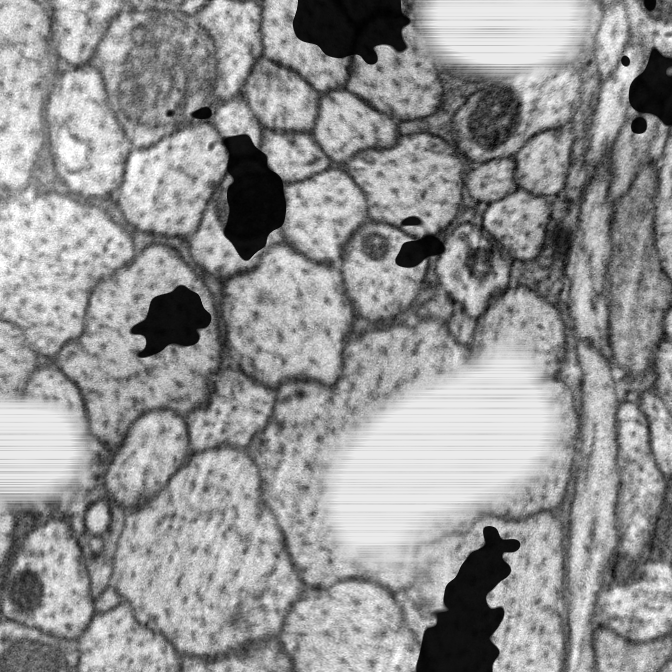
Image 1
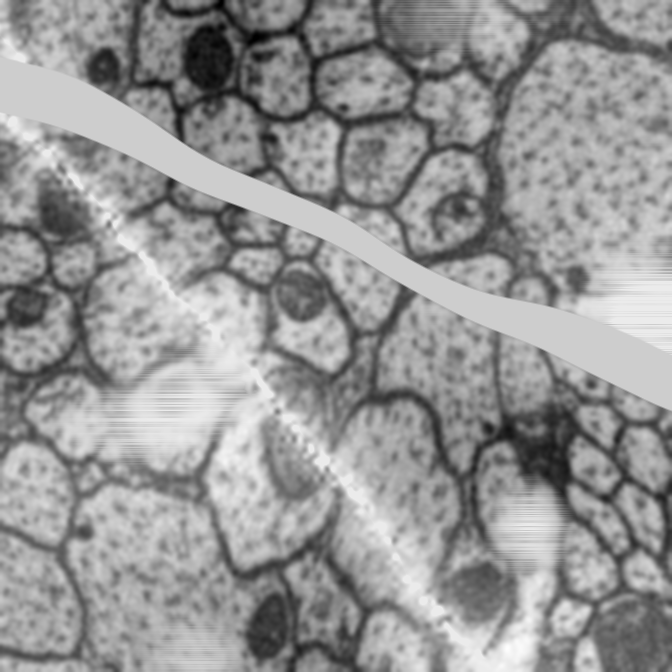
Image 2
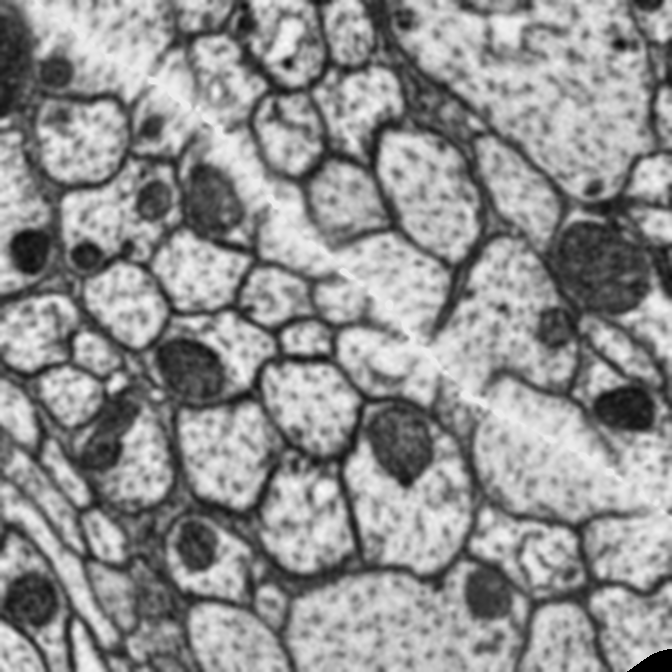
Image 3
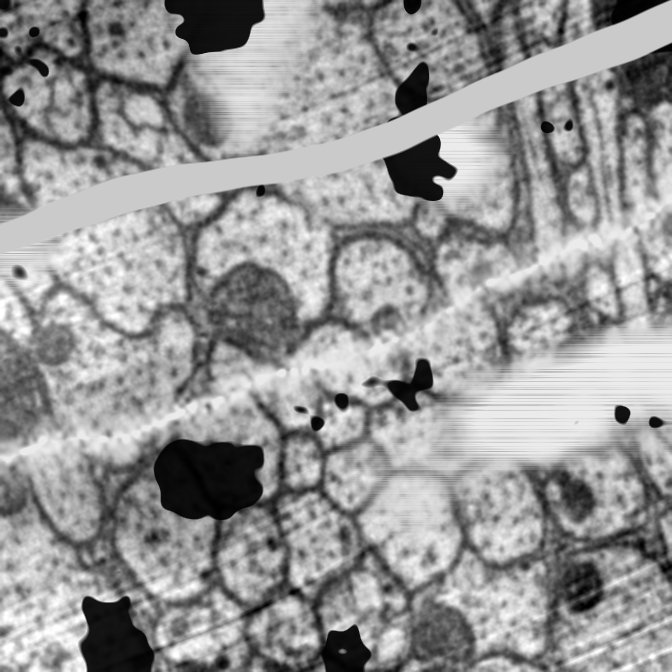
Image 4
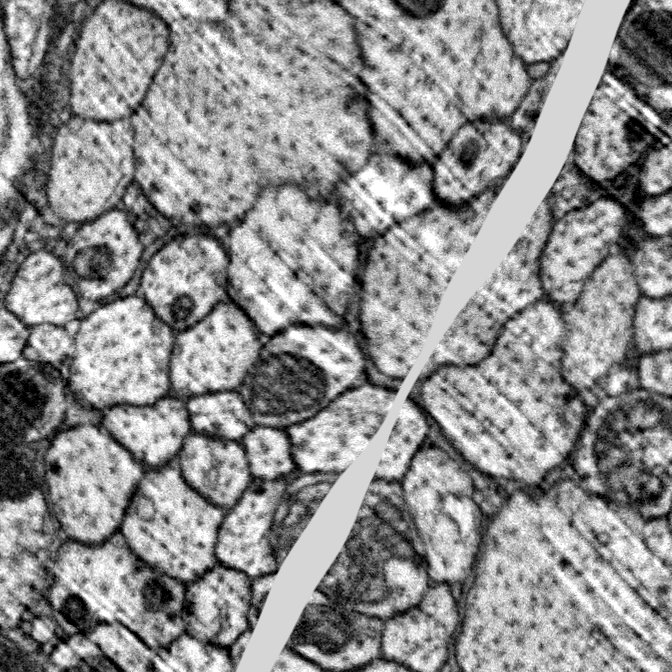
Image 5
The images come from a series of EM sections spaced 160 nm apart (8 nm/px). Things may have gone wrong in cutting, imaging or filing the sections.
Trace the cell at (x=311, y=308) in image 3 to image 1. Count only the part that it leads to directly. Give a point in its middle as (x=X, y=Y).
(x=279, y=96)

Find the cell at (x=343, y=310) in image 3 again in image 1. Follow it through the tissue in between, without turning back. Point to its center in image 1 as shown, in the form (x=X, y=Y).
(x=235, y=117)

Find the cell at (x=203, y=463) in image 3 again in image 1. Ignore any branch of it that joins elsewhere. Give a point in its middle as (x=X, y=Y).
(x=412, y=186)

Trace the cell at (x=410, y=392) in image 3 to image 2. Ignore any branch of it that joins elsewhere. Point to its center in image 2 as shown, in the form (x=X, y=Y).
(x=306, y=319)

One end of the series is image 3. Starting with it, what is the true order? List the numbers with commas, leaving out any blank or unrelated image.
3, 4, 2, 5, 1

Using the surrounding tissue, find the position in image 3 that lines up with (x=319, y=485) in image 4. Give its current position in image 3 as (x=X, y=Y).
(x=304, y=270)

